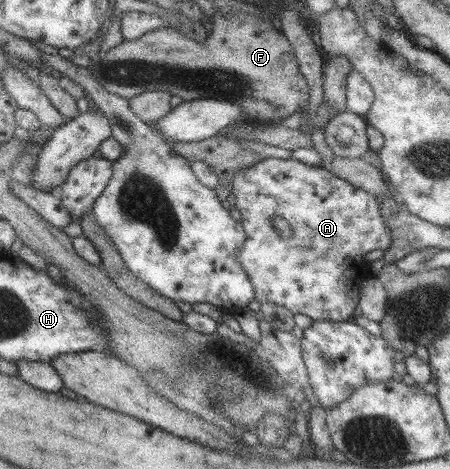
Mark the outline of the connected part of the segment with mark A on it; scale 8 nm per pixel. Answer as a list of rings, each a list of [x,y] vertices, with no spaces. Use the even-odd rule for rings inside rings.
[[[264,158],[258,160],[256,164],[252,164],[252,166],[240,168],[240,170],[232,176],[230,199],[231,207],[238,210],[241,214],[240,224],[242,224],[244,234],[246,234],[246,240],[242,243],[235,258],[240,262],[242,270],[246,272],[248,280],[252,283],[256,302],[274,302],[274,304],[286,308],[286,310],[289,310],[292,314],[304,314],[304,316],[309,316],[313,321],[334,320],[334,322],[344,322],[352,319],[352,312],[354,312],[354,308],[356,308],[359,301],[360,284],[370,276],[370,272],[364,272],[364,268],[366,268],[364,256],[375,249],[386,250],[390,242],[392,242],[388,225],[384,223],[384,219],[382,219],[382,215],[380,215],[380,205],[378,205],[378,201],[376,201],[376,197],[374,197],[373,194],[352,186],[348,181],[332,175],[330,171],[324,169],[322,166],[310,166],[310,164],[304,164],[292,158]],[[272,216],[278,216],[278,218],[282,218],[282,220],[286,220],[286,222],[290,224],[292,228],[290,237],[276,238],[270,232],[267,221],[270,220]]]

